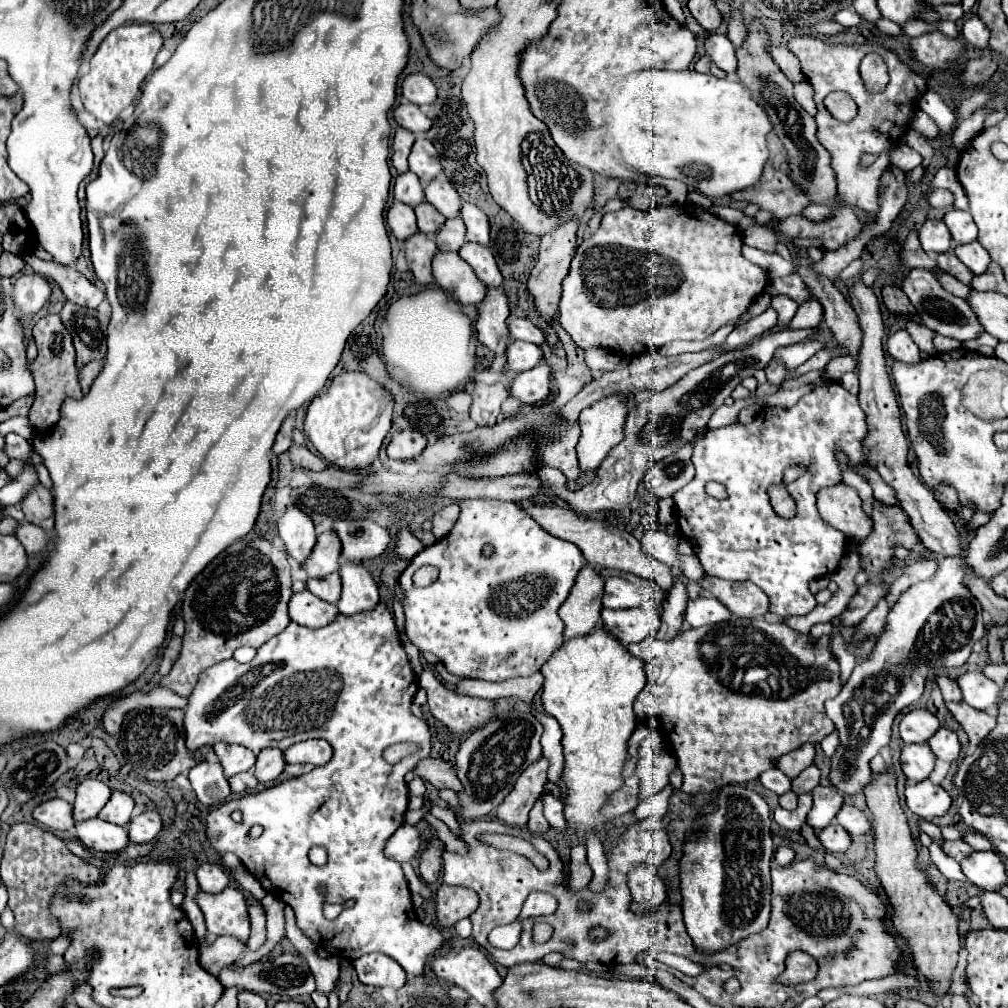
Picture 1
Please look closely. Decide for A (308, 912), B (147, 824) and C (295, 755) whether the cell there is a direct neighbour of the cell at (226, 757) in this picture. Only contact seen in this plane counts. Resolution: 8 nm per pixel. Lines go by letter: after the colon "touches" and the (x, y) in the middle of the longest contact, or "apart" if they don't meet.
A: touches (236, 744)
B: apart
C: apart

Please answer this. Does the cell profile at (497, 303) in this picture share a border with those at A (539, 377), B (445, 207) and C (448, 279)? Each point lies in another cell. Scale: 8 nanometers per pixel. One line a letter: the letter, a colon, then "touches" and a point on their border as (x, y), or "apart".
A: apart
B: apart
C: touches (484, 297)

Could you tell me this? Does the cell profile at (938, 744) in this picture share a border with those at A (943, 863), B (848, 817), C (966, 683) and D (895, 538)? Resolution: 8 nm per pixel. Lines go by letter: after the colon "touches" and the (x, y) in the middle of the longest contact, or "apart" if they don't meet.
A: apart
B: apart
C: apart
D: apart

